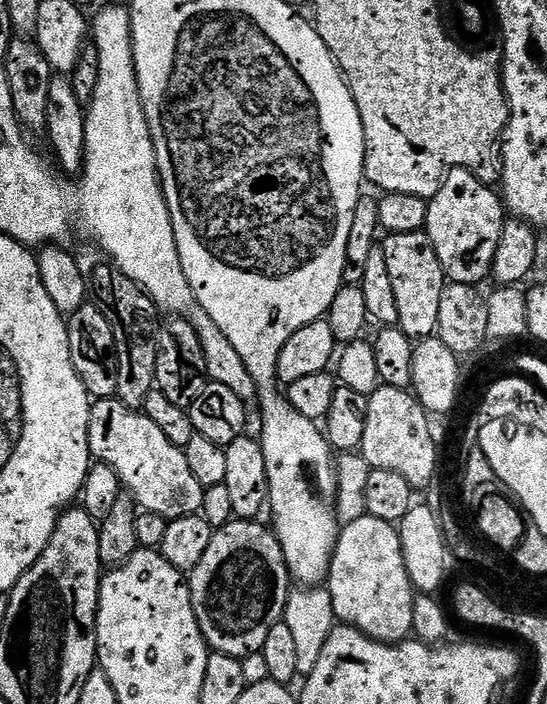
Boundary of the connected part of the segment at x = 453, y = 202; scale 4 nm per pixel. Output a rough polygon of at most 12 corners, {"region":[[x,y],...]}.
{"region":[[455,167],[428,200],[426,239],[445,277],[493,271],[506,205]]}

